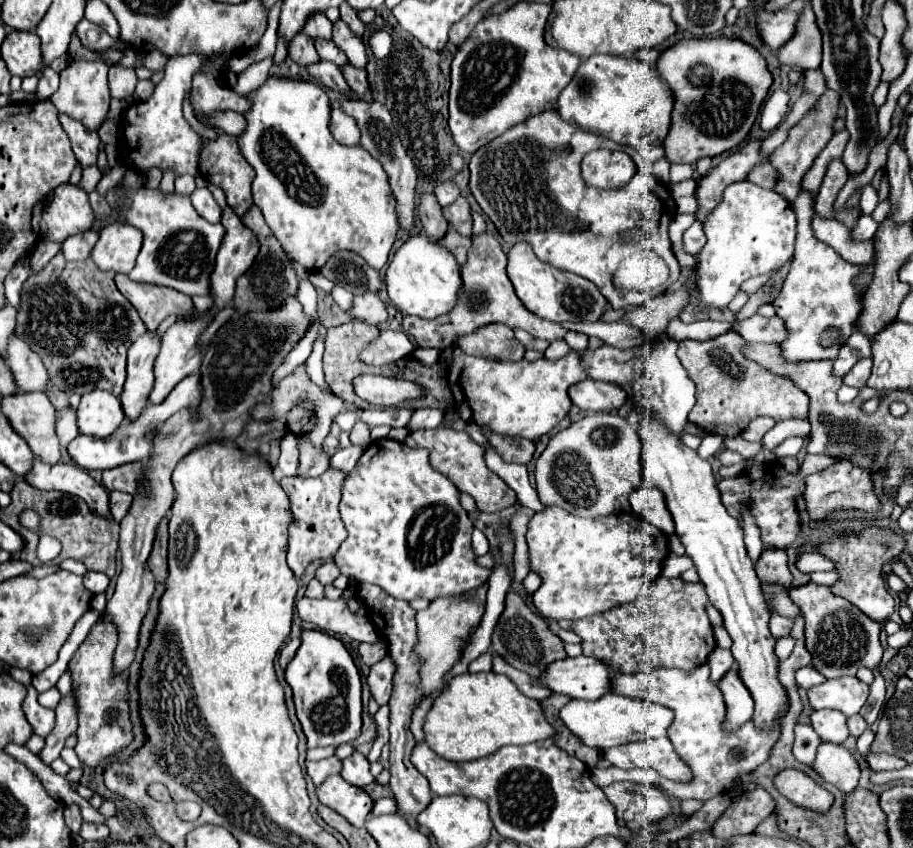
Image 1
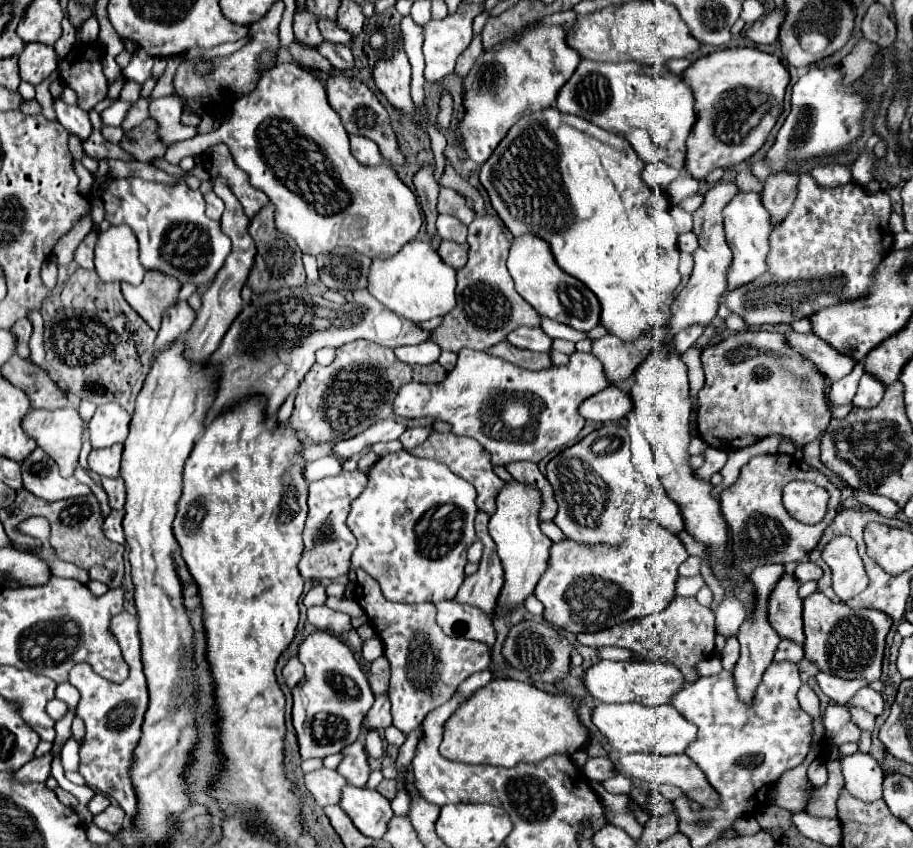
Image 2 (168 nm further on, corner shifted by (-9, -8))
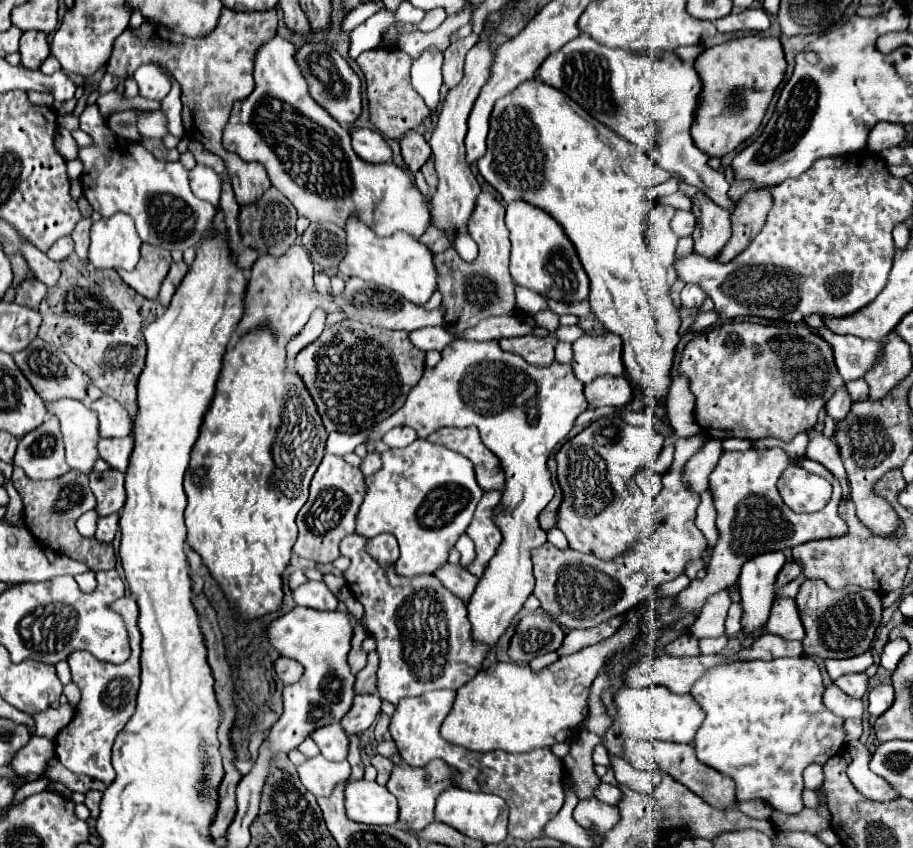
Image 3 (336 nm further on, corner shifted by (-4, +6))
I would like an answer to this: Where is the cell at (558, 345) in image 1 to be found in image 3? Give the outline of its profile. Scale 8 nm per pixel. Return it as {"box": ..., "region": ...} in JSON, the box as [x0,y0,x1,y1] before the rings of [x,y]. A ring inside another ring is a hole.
{"box":[534,309,558,333],"region":[[[546,309],[546,311],[540,313],[540,315],[534,315],[534,319],[536,319],[536,323],[538,323],[540,327],[550,329],[550,333],[554,333],[554,331],[558,329],[558,315],[556,315],[552,309]]]}

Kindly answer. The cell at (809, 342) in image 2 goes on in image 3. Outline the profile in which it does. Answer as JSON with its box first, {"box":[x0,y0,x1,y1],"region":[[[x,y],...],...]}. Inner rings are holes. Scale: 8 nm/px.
{"box":[816,327,884,381],"region":[[[826,327],[818,329],[816,333],[822,339],[830,341],[830,345],[834,349],[834,359],[836,359],[838,371],[844,377],[844,381],[862,379],[872,369],[872,365],[878,363],[882,349],[884,349],[882,343],[862,341],[862,339],[850,337],[850,335],[836,335]]]}

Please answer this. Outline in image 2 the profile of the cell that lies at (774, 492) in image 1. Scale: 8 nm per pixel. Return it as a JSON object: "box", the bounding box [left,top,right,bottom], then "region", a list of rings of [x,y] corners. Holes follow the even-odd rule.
{"box":[720,455,839,573],"region":[[[761,455],[753,457],[749,463],[741,467],[741,473],[737,481],[723,489],[720,493],[720,507],[729,529],[731,529],[731,547],[733,547],[733,559],[739,569],[745,573],[751,573],[757,565],[763,563],[789,563],[789,561],[801,561],[805,559],[815,545],[819,543],[823,531],[829,527],[831,519],[837,515],[839,507],[839,489],[829,481],[827,475],[821,471],[805,473],[799,469],[799,463],[789,455]],[[791,481],[813,481],[819,487],[829,491],[829,503],[827,503],[827,515],[817,525],[805,525],[795,521],[789,513],[783,513],[781,507],[781,491]]]}

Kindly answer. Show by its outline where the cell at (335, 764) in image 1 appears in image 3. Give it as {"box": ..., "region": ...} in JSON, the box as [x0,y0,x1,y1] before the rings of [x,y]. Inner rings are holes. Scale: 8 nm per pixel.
{"box":[298,755,350,797],"region":[[[316,755],[304,761],[298,767],[302,785],[314,797],[326,797],[332,793],[334,785],[346,781],[350,777],[350,763],[348,761],[328,761],[322,755]]]}

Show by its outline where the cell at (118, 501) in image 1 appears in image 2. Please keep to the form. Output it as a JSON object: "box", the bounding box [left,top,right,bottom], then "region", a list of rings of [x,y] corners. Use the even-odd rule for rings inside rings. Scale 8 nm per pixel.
{"box":[103,511,125,543],"region":[[[111,511],[111,513],[109,513],[109,517],[107,517],[107,519],[105,519],[105,523],[103,523],[105,535],[107,535],[107,537],[111,537],[113,541],[117,541],[117,543],[125,543],[123,517],[125,517],[125,511]]]}

